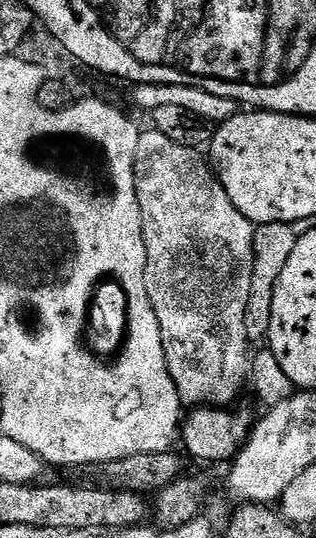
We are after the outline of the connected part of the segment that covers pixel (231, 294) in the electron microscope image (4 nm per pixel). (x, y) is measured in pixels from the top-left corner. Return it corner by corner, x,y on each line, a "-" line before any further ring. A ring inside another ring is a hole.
150,128
148,132
139,133
136,144
136,160
134,161
134,175
136,176
136,196
138,210
142,214
142,231
146,241
146,267
144,268
144,288
148,292
148,300
152,300
152,308
156,312
156,320
160,320
160,336
164,340
164,352
168,372
172,376
172,384
176,384
178,398
186,408
226,408
238,398
242,385
248,382
248,354
246,349
246,329
244,316
248,308
248,300
252,292
252,268
254,267
254,231
255,223
249,222
239,212
232,200
228,200
228,192
218,182
209,161
199,151
189,150
186,146
176,144
176,140
168,140
159,130

